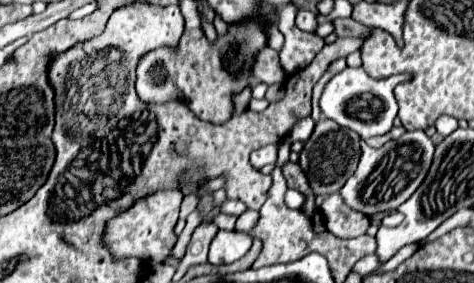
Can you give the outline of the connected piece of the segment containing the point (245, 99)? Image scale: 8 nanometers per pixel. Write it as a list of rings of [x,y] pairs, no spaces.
[[[247,86],[240,92],[240,94],[236,94],[233,98],[234,102],[234,112],[233,114],[242,114],[247,110],[248,102],[250,101],[252,95],[252,87]]]

